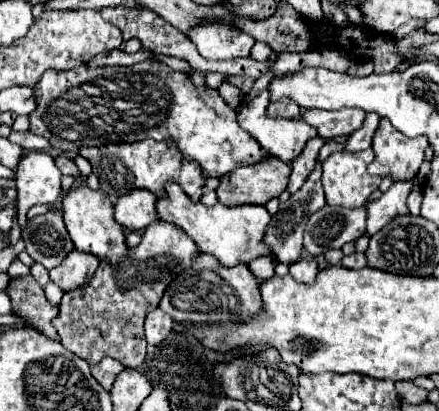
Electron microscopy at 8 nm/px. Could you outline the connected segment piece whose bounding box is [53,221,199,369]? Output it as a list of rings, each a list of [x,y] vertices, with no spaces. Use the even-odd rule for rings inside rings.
[[[165,221],[149,225],[141,243],[135,249],[129,249],[129,257],[123,263],[111,265],[101,261],[97,273],[85,287],[63,295],[59,315],[53,321],[61,343],[89,365],[99,363],[103,357],[113,357],[125,367],[139,367],[147,347],[143,337],[147,313],[159,305],[171,277],[191,267],[197,255],[197,245],[177,225]]]

